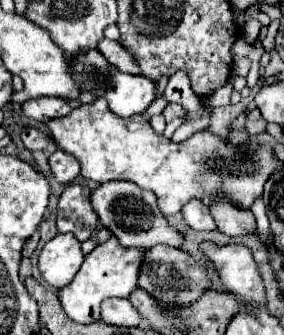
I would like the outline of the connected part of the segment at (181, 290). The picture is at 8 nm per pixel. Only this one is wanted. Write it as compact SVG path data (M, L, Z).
M156 245L144 251L144 263L140 265L138 285L148 291L152 297L160 299L160 303L186 303L200 297L200 291L208 289L204 269L184 251L168 245Z

